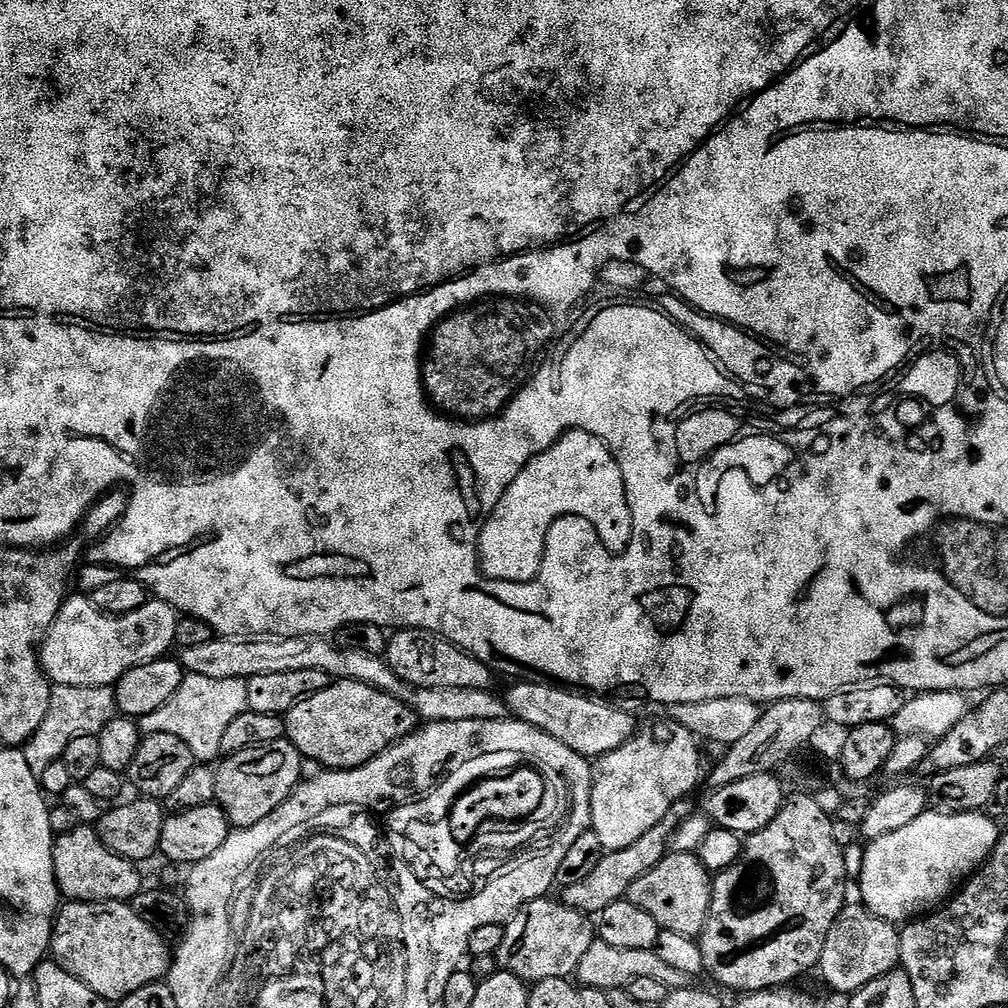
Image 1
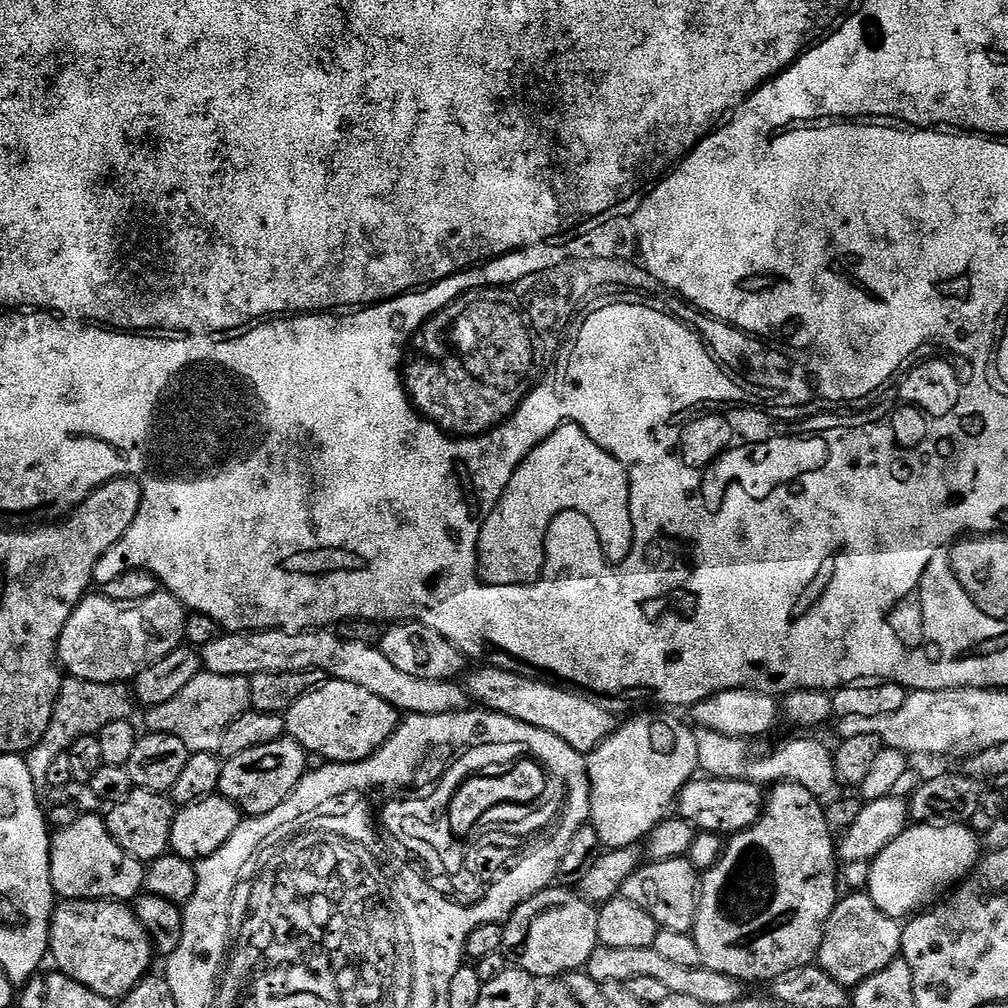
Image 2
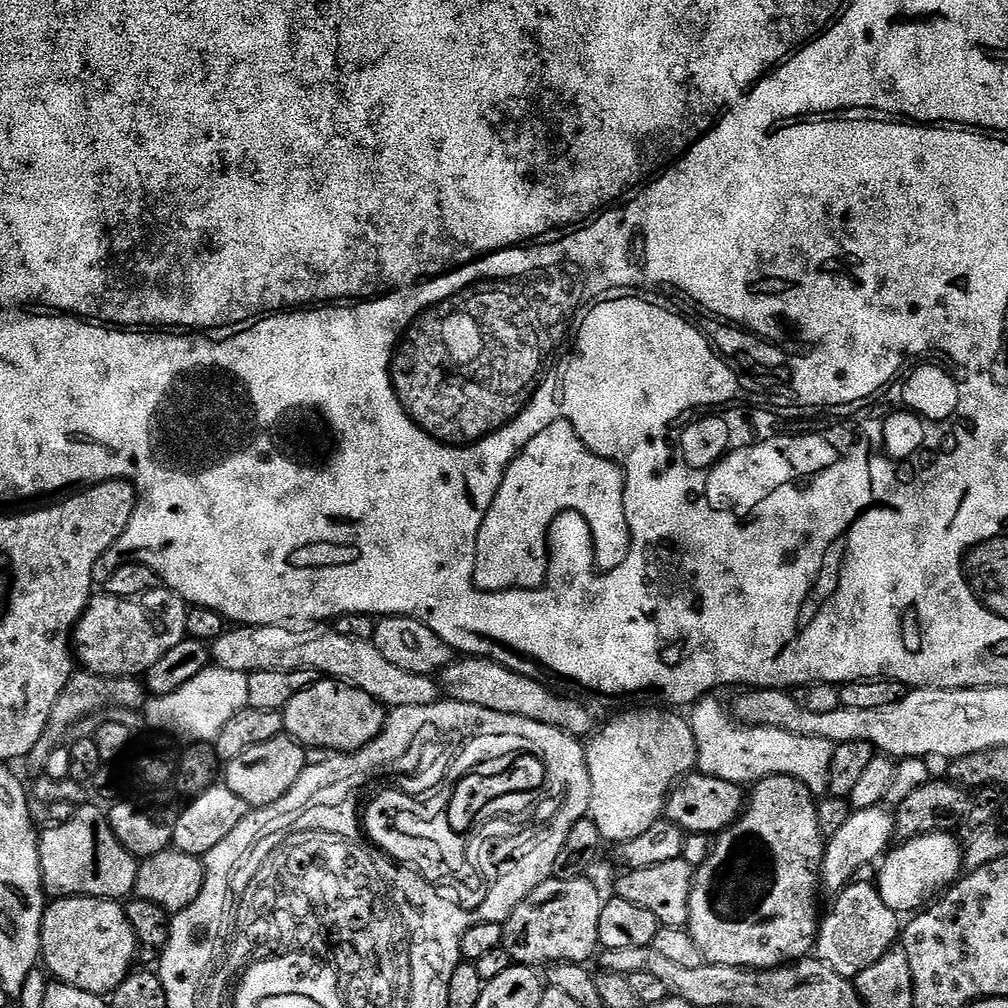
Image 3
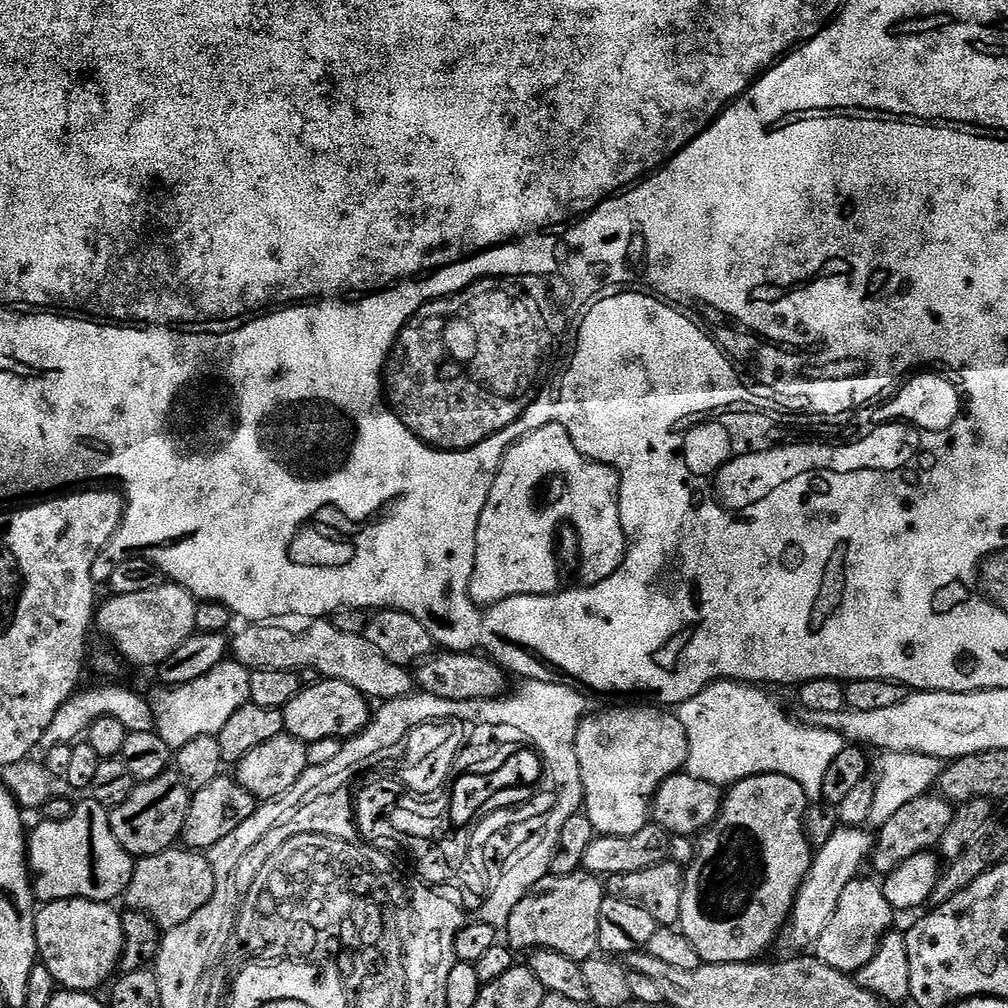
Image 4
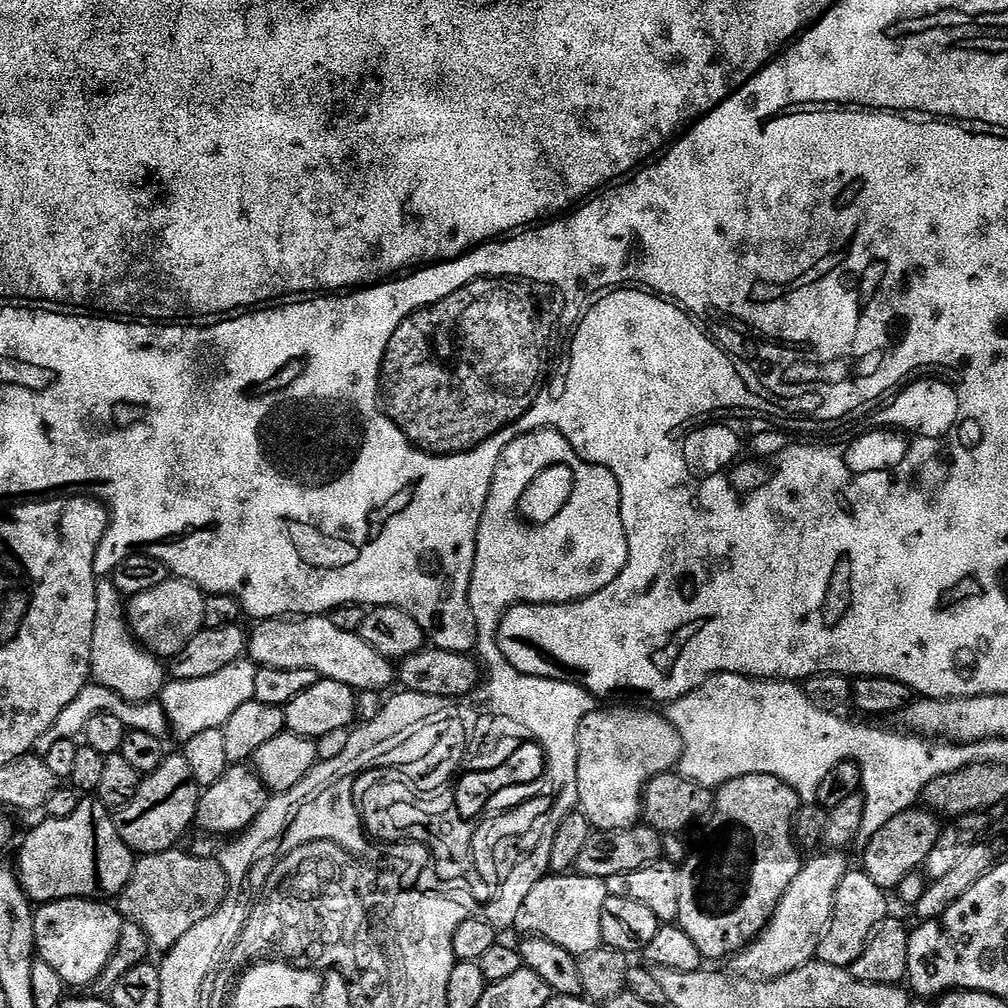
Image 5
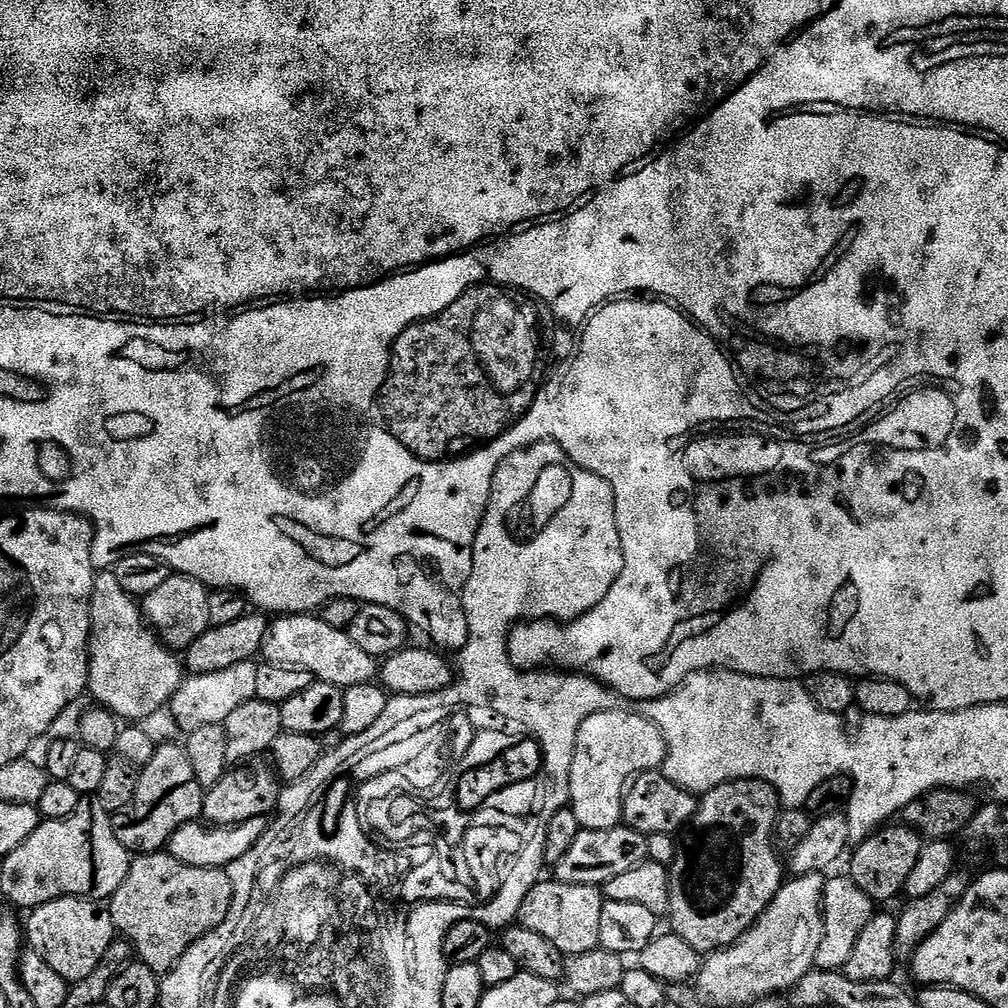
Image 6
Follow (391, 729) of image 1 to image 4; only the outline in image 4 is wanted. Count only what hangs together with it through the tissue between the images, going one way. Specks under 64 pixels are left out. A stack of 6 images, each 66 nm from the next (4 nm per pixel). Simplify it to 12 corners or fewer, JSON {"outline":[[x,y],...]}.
{"outline":[[320,678],[282,709],[307,745],[351,740],[368,726],[369,697]]}

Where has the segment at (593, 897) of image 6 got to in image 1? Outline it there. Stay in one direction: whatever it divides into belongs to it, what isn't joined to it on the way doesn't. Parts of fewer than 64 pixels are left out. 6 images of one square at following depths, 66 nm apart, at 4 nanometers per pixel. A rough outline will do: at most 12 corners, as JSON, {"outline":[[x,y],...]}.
{"outline":[[535,900],[504,925],[495,955],[529,986],[575,977],[593,921]]}

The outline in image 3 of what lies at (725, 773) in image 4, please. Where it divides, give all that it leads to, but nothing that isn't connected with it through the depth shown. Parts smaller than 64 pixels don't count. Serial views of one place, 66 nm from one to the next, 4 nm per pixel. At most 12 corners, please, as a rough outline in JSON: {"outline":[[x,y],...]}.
{"outline":[[691,709],[696,768],[731,784],[793,776],[828,792],[834,745]]}

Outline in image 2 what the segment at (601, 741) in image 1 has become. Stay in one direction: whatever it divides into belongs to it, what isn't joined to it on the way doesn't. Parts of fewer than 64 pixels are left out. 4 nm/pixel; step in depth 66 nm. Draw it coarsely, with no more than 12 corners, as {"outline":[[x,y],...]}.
{"outline":[[501,668],[467,673],[481,709],[585,754],[618,720],[593,697]]}

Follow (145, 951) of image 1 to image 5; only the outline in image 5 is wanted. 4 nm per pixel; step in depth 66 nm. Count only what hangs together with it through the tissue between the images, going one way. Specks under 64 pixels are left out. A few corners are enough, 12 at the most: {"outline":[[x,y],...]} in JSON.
{"outline":[[55,900],[32,918],[35,955],[69,989],[103,977],[122,917]]}

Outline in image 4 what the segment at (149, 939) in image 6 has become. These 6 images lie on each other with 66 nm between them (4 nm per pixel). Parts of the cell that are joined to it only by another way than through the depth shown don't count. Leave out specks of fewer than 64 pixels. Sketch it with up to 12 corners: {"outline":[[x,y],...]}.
{"outline":[[173,846],[137,859],[122,900],[161,929],[214,900],[211,859]]}

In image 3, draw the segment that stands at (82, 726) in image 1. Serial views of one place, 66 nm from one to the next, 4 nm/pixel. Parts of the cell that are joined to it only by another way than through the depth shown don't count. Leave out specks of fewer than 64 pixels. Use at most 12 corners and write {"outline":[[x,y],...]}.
{"outline":[[73,673],[28,757],[41,771],[66,730],[106,706],[147,705],[139,677]]}

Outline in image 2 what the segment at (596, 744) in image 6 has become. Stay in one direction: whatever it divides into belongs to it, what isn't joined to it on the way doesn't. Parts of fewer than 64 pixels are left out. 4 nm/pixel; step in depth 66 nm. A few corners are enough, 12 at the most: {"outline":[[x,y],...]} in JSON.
{"outline":[[623,721],[587,753],[590,826],[639,845],[697,775],[696,732]]}

